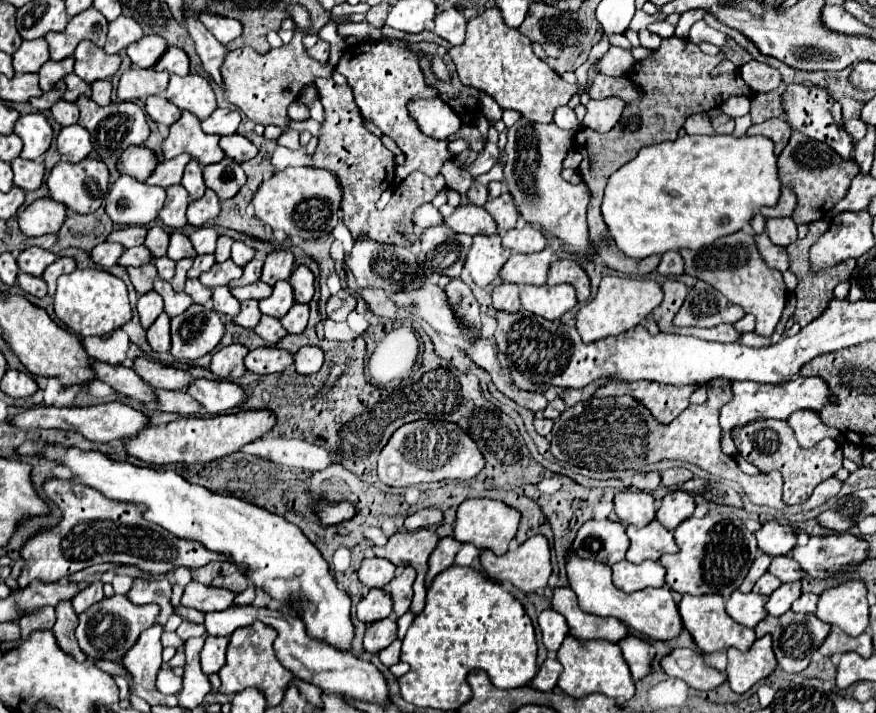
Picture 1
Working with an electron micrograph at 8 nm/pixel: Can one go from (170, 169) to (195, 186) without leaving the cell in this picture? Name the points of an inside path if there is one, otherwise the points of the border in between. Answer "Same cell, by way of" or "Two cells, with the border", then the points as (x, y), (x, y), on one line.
Two cells, with the border (181, 184), (184, 169), (193, 158)

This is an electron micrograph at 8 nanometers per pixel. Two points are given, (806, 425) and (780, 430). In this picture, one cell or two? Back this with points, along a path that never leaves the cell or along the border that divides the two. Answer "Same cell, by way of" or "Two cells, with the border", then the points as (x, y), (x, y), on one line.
Two cells, with the border (786, 420), (788, 425), (794, 430), (796, 439), (801, 446), (811, 447), (817, 445), (825, 438), (830, 438), (837, 442), (842, 441)

